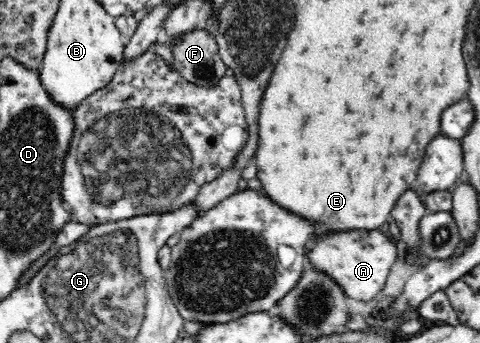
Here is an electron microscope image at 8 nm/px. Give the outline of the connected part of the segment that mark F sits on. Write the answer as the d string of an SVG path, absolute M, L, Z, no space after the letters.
M197 29L184 34L172 47L174 69L197 87L215 86L225 76L227 65L222 61L216 38Z

